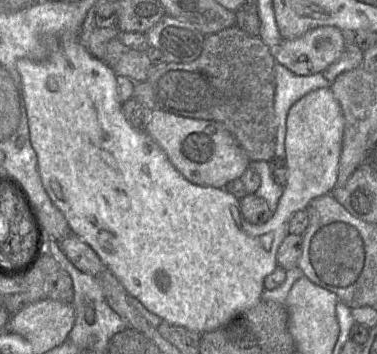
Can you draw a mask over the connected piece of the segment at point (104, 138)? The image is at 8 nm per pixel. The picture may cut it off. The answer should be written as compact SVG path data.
M65 33L57 39L55 50L42 62L21 58L16 63L21 76L25 106L27 111L30 141L37 155L38 171L44 189L53 204L63 213L74 235L87 243L99 256L127 290L128 294L139 300L150 312L174 325L182 326L199 334L214 331L243 311L256 306L262 300L265 289L264 279L277 267L276 254L279 246L289 234L288 226L292 215L305 210L309 202L319 196L331 193L337 186L338 166L342 150L345 120L341 107L331 88L314 90L292 105L286 120L285 161L288 179L278 207L269 221L253 225L243 217L239 200L226 191L214 187L204 187L191 183L184 178L169 161L161 147L147 134L133 128L126 120L119 100L117 75L103 61L92 56L79 40L77 33Z

